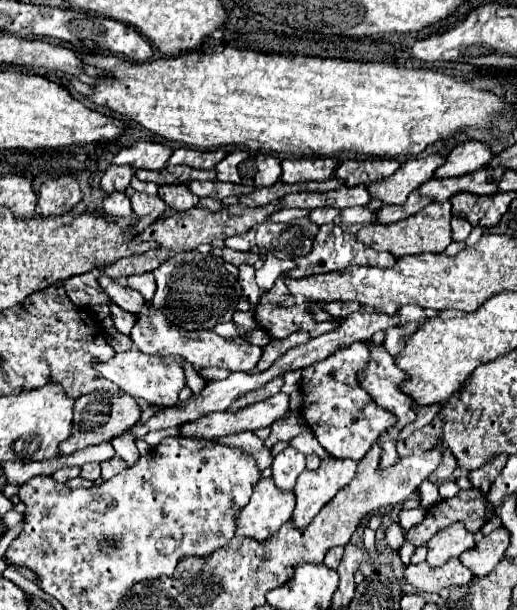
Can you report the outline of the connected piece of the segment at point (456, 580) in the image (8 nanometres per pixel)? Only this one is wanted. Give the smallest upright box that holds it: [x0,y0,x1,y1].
[405,558,473,594]

